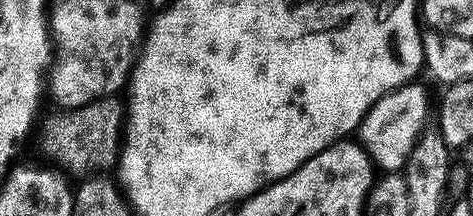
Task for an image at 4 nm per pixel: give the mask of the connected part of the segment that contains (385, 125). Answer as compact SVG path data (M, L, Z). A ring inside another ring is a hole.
M419 81L404 83L403 86L385 93L365 113L359 123L358 142L367 151L367 155L376 168L383 173L399 173L407 166L412 149L419 144L419 136L424 134L427 114L433 111L433 99L427 96Z

